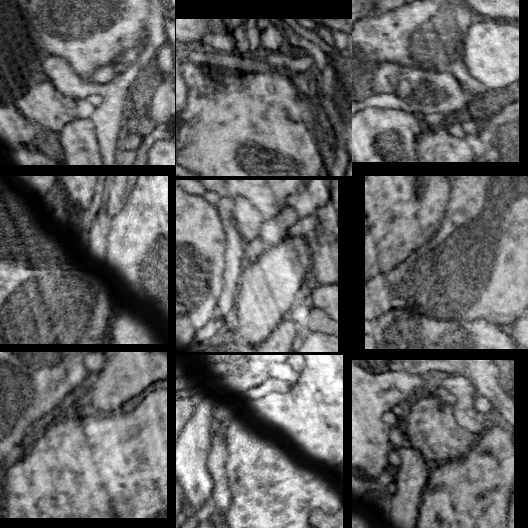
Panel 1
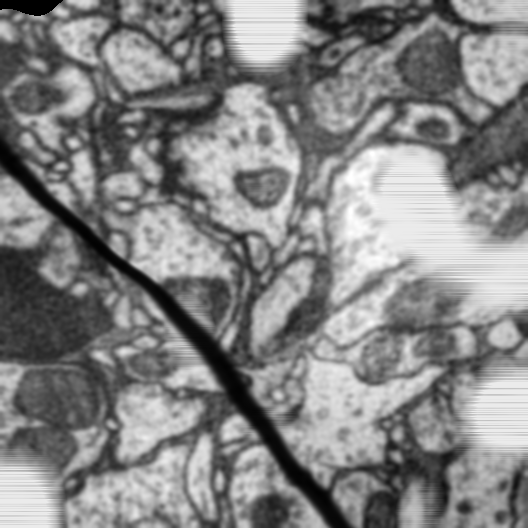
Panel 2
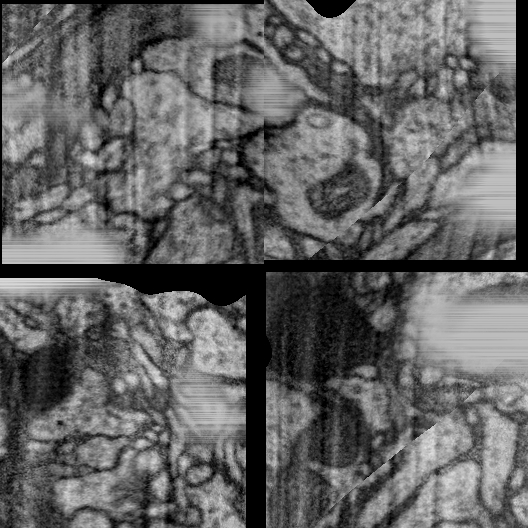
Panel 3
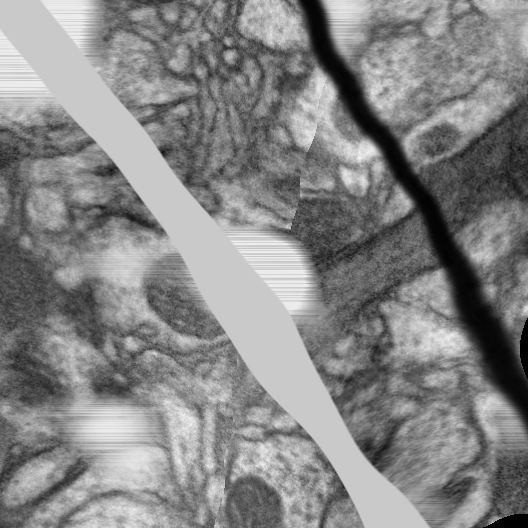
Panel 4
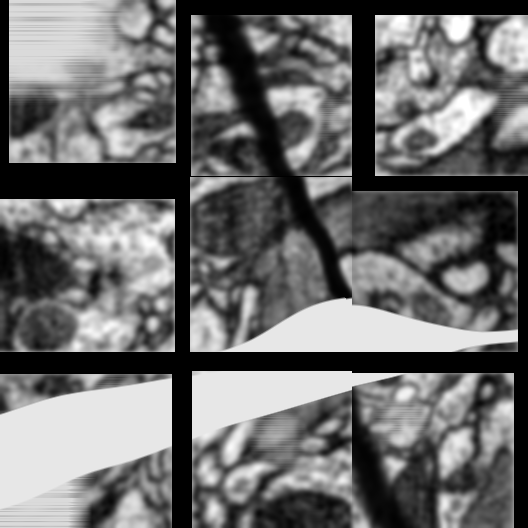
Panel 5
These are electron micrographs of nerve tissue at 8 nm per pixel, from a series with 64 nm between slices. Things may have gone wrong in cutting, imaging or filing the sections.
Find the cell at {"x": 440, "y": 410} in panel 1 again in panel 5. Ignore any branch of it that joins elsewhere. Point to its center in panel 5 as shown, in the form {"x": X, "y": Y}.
{"x": 410, "y": 425}

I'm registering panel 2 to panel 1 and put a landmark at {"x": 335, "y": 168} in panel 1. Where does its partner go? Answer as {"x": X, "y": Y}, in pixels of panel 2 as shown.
{"x": 312, "y": 175}

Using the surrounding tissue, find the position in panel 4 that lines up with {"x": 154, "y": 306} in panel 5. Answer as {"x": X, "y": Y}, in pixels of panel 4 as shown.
{"x": 127, "y": 342}

